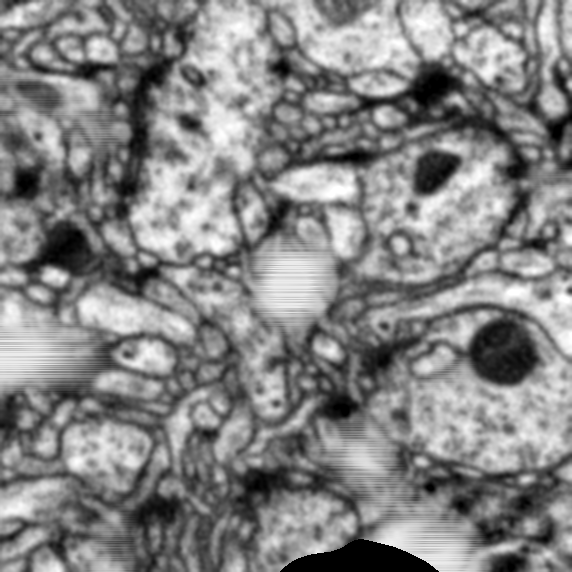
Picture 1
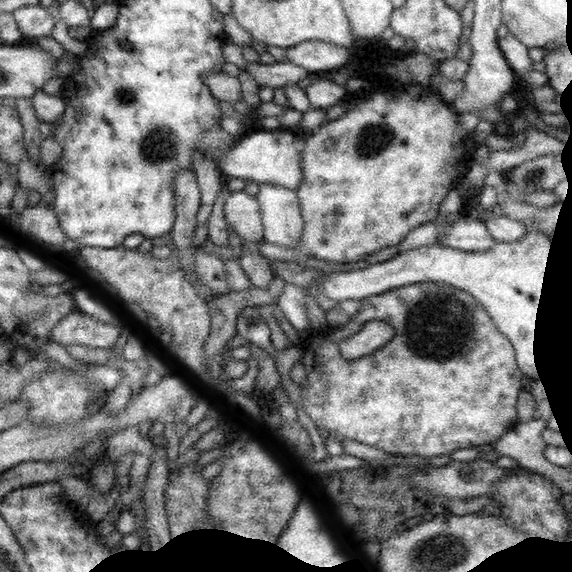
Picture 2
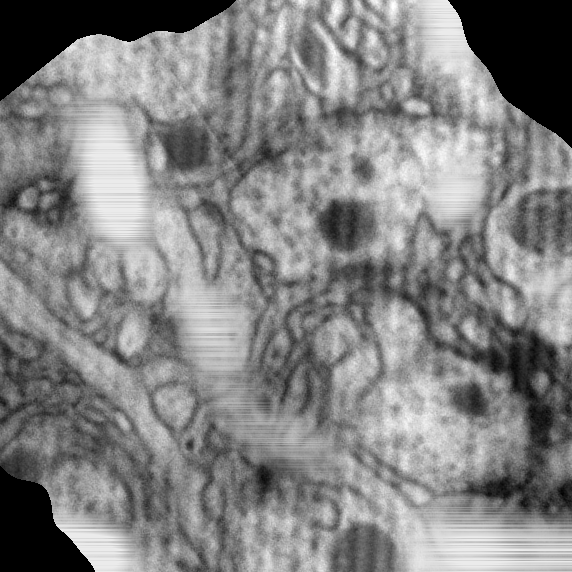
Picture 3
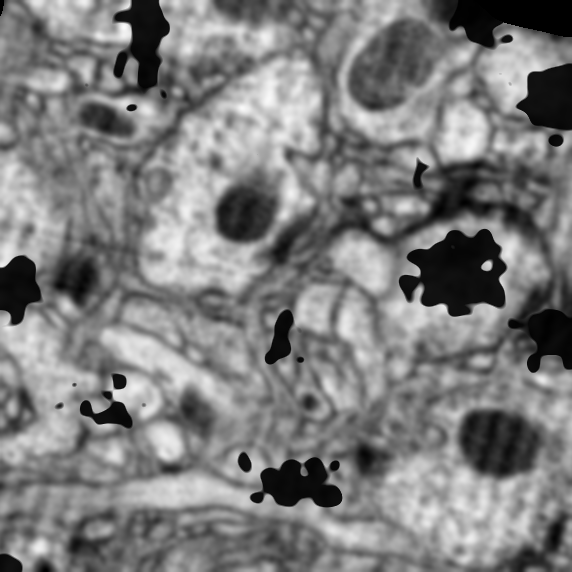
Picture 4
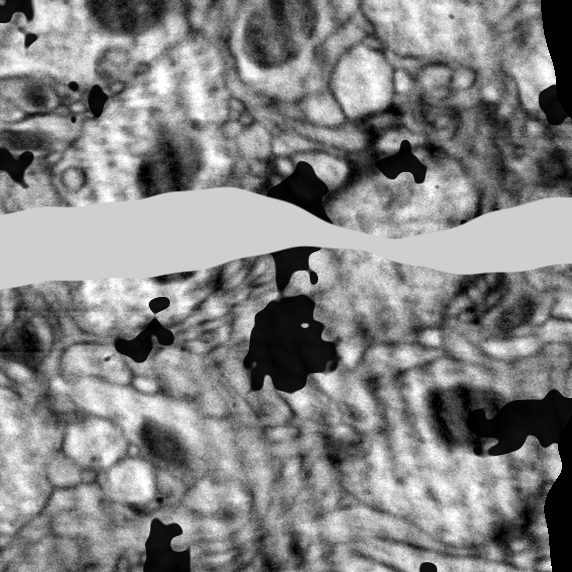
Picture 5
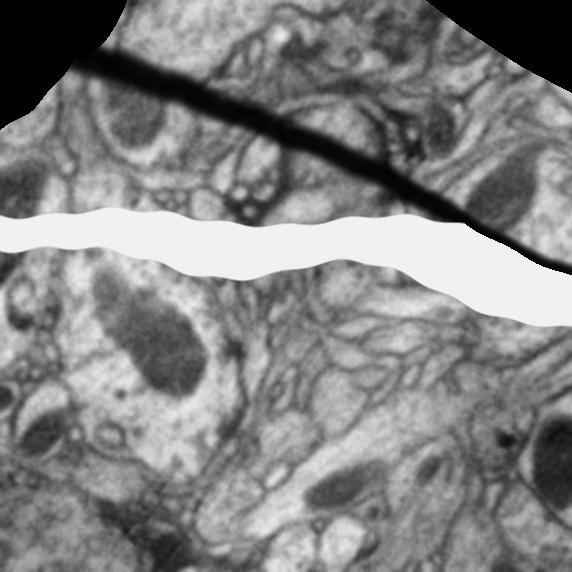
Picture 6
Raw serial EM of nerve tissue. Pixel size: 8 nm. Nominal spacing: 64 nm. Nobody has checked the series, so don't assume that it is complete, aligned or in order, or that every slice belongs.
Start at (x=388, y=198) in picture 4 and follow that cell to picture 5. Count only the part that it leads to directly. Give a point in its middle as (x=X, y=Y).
(x=319, y=168)

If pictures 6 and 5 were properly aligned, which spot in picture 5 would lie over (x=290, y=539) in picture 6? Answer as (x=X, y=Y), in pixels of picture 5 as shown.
(x=107, y=435)

